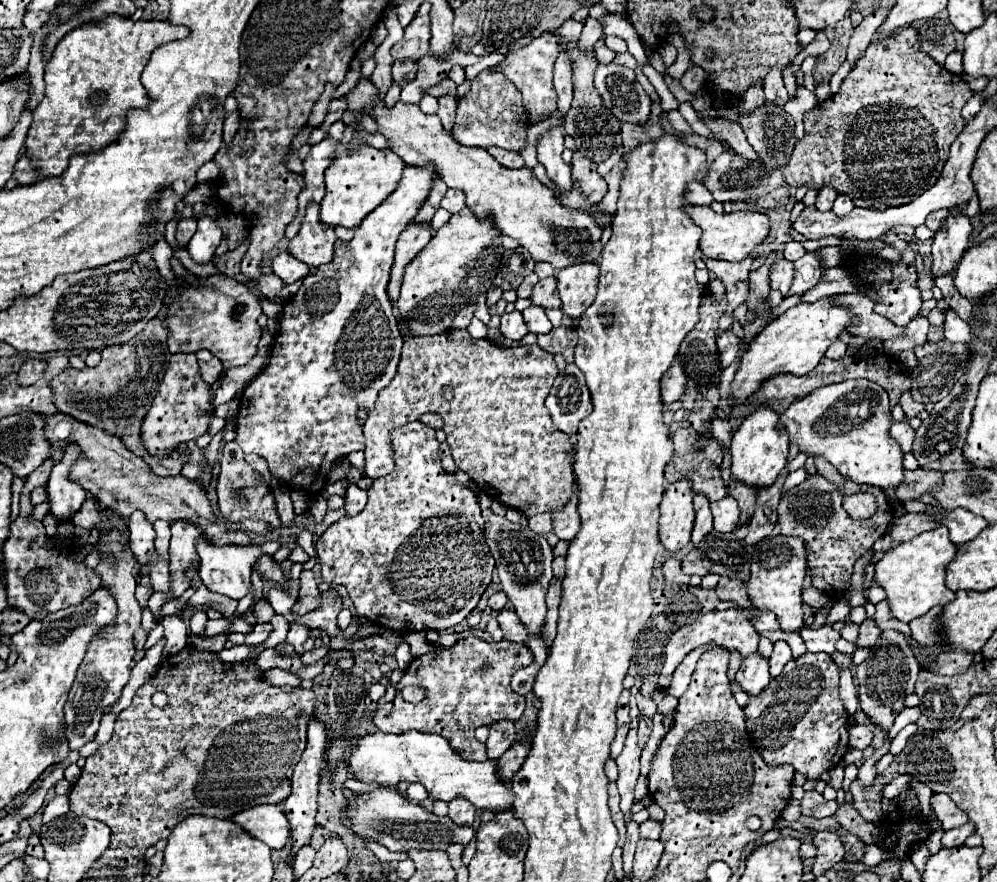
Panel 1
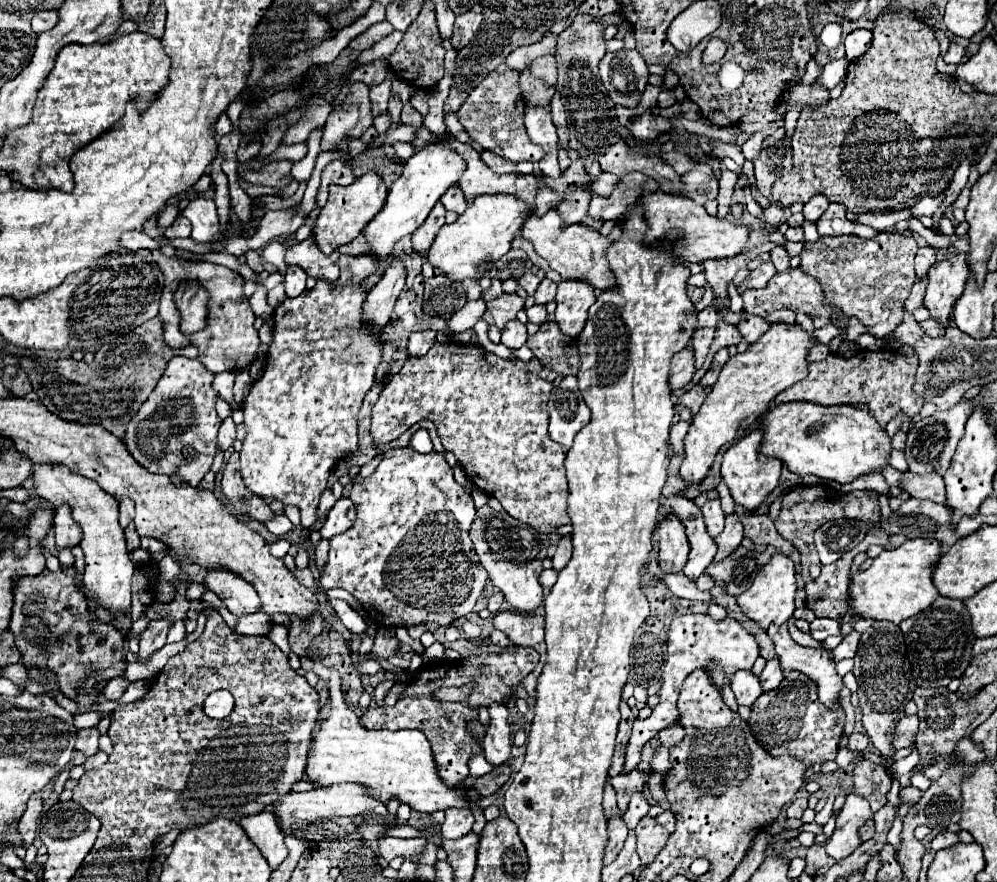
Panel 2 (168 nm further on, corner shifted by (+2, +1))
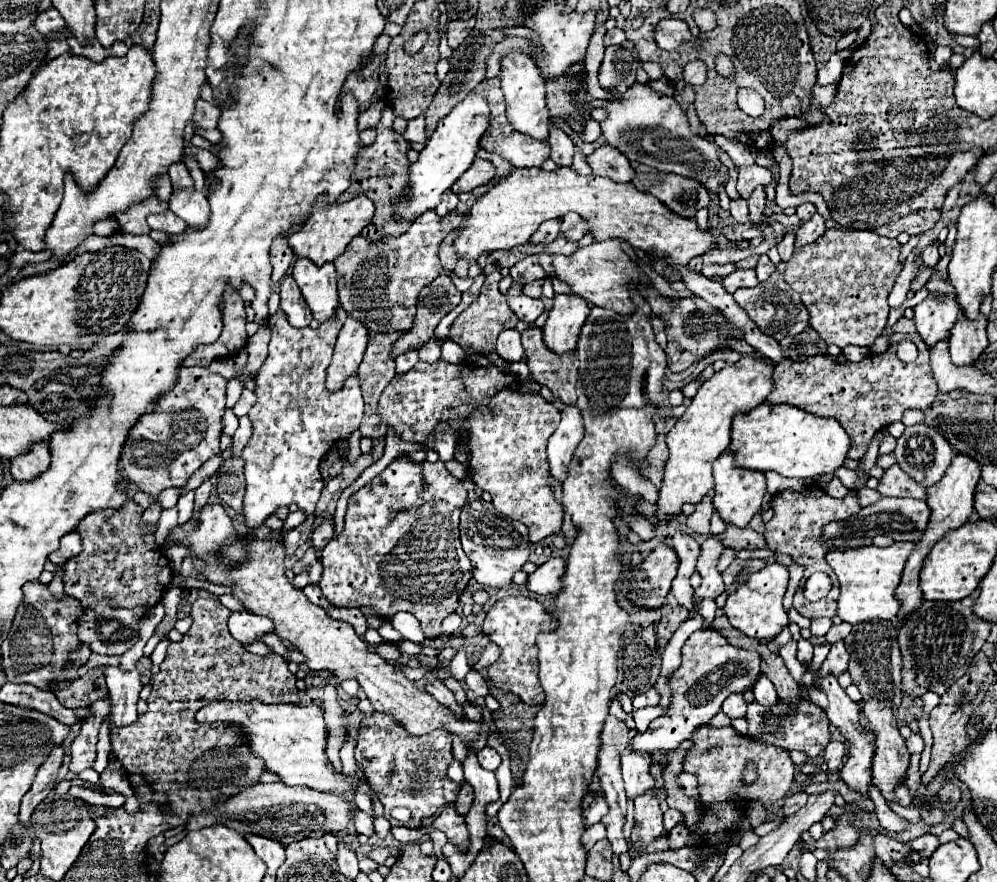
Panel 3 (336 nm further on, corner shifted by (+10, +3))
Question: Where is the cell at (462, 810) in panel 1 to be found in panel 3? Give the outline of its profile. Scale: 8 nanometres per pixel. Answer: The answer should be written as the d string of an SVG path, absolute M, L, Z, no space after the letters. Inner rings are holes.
M452 805L444 807L442 813L432 821L432 829L440 829L448 835L448 841L458 845L458 849L468 849L470 847L470 835L466 829L466 821L462 815L456 813Z

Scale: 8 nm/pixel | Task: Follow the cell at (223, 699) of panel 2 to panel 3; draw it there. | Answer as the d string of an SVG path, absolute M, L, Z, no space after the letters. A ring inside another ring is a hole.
M212 701L206 707L202 707L196 713L198 723L224 723L238 727L246 743L250 745L250 751L264 761L264 769L268 773L274 773L280 777L284 785L304 785L310 789L326 791L326 793L352 793L354 789L362 789L362 783L356 777L344 777L342 773L336 773L332 769L332 763L326 757L326 743L328 743L328 731L324 721L324 711L316 705L298 707L298 705L266 705L262 701L248 701L248 703L230 703L230 701Z

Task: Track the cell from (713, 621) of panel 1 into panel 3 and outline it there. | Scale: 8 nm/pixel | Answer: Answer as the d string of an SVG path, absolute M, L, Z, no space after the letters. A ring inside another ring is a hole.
M700 629L692 633L682 649L680 669L668 677L672 685L672 703L668 713L654 719L646 733L638 733L632 739L632 749L642 753L676 749L682 741L690 739L696 729L710 723L730 693L744 693L754 687L756 679L762 675L760 661L762 659L756 651L732 647L714 629Z

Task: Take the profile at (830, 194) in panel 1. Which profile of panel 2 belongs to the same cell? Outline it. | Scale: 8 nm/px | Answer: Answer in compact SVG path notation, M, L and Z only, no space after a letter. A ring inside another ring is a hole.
M814 195L814 199L810 199L806 205L804 205L804 217L808 221L818 221L818 217L826 211L826 207L830 205L830 201L826 199L826 195Z

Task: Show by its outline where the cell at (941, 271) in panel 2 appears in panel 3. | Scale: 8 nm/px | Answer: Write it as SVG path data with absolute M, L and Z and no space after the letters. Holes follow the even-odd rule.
M926 297L914 307L914 313L916 331L930 349L938 341L946 341L950 337L950 329L958 319L960 307L954 297Z

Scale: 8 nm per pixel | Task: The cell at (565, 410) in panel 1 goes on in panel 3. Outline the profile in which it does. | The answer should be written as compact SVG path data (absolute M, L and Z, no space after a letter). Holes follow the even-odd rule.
M572 405L562 409L562 421L554 435L548 441L548 461L550 461L550 475L558 479L560 483L566 481L570 457L574 455L574 449L584 437L584 421L580 417L580 411Z

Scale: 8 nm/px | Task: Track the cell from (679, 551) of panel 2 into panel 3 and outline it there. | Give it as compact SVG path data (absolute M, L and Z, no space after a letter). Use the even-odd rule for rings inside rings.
M658 545L648 559L620 575L616 591L638 609L660 609L676 577L676 569L676 553L666 545Z

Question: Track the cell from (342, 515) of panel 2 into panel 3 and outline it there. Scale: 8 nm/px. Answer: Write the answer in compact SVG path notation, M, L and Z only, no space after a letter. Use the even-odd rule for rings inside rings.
M324 521L322 525L318 525L316 529L314 529L314 533L312 533L312 537L310 537L310 547L316 551L316 553L320 553L326 545L328 545L328 541L334 537L334 525L332 525L332 521Z

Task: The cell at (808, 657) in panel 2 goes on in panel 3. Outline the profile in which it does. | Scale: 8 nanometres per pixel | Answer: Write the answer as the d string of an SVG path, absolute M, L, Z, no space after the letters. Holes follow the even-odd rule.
M828 675L824 679L814 679L814 683L828 695L828 701L830 701L830 707L826 711L828 719L832 725L836 725L840 729L840 733L844 735L846 739L846 745L848 745L848 759L840 771L840 779L852 789L852 791L858 791L862 793L864 797L868 797L868 789L872 785L872 777L870 777L870 769L872 769L872 755L874 755L874 735L868 733L864 727L862 727L862 721L860 721L860 705L850 701L850 697L844 693L844 689L838 685L838 681L834 679L834 675Z

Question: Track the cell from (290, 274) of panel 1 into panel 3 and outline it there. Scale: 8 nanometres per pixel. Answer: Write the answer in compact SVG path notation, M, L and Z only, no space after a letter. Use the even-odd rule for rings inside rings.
M286 275L280 285L280 307L286 313L286 319L292 323L292 327L308 327L312 321L310 307L306 305L296 281L292 275Z

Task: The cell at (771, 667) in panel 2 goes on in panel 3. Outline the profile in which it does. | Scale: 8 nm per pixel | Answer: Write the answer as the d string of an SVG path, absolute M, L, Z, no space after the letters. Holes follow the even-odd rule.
M760 675L760 679L756 681L756 685L754 685L754 697L756 697L756 703L760 703L760 705L764 705L764 707L776 705L778 695L776 695L776 691L774 691L772 681L770 681L766 675Z

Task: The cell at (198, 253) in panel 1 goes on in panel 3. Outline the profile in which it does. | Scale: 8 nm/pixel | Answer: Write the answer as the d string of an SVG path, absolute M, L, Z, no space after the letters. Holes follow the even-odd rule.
M174 189L170 195L170 211L184 219L190 227L204 227L210 217L210 205L204 191L198 189Z

